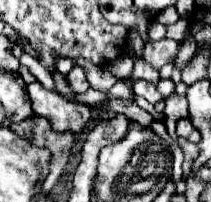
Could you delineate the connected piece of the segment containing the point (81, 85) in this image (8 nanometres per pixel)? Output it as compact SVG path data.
M74 67L74 69L70 71L68 83L70 83L70 87L72 87L76 93L86 93L86 91L90 89L90 83L88 83L86 73L84 73L82 67Z

